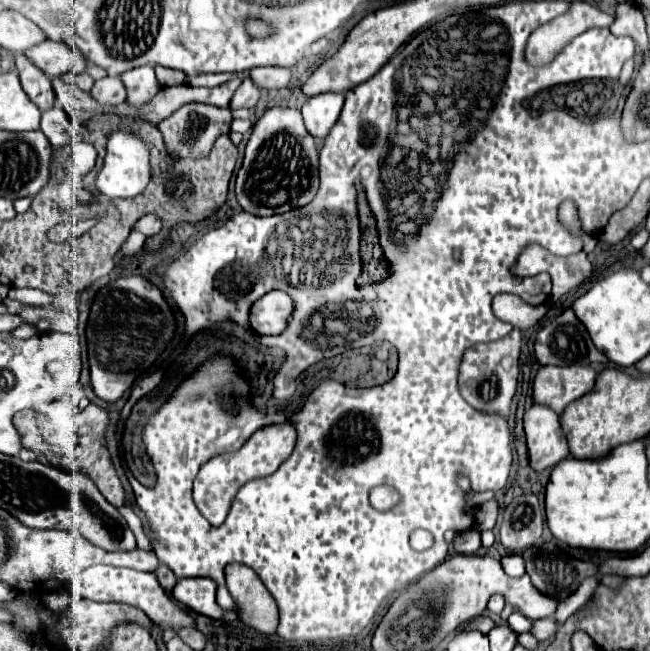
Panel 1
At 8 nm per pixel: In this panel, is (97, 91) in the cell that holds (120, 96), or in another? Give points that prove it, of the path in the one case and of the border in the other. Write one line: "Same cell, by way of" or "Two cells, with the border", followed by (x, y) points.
Same cell, by way of (111, 100)

